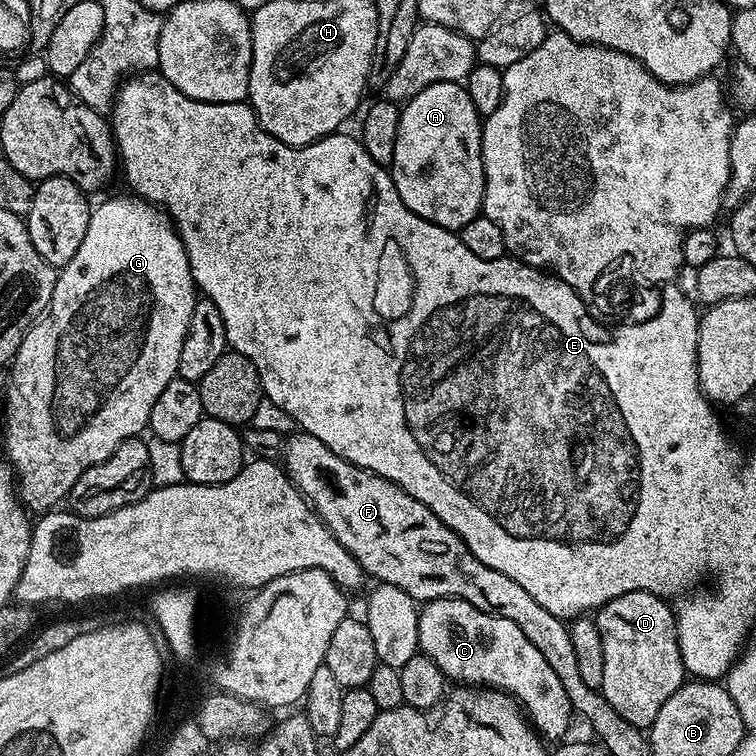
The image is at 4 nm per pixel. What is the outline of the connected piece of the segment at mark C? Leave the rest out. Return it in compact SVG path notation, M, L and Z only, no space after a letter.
M454 598L427 601L419 613L419 651L429 656L449 681L507 692L545 741L564 738L559 736L566 735L574 721L572 703L566 698L566 690L562 690L562 682L558 682L558 674L550 670L550 662L542 658L542 650L510 618L486 614L478 606Z

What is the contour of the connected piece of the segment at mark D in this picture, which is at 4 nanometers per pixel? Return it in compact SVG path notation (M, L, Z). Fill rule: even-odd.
M627 592L607 600L595 613L602 638L602 686L606 702L636 728L651 729L662 702L686 682L676 633L676 614L665 597L649 592Z

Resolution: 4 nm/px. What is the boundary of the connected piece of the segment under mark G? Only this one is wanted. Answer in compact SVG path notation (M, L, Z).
M135 194L123 195L124 196L116 196L113 200L104 200L100 205L97 203L95 207L93 207L90 226L86 226L86 238L82 238L82 246L78 246L78 254L74 254L74 258L70 258L70 262L59 269L52 301L48 303L48 307L39 321L33 324L32 327L24 333L24 337L18 346L16 355L12 357L10 371L7 373L6 392L8 392L8 397L4 400L4 452L8 455L6 460L14 473L14 479L18 485L20 503L32 514L43 514L49 510L55 509L57 505L59 505L56 503L58 503L59 500L61 503L61 501L67 497L68 491L74 486L74 482L78 482L78 478L82 478L82 474L86 474L86 470L90 470L90 466L98 466L98 462L106 462L106 458L110 458L110 454L114 454L114 450L118 450L118 446L122 446L122 442L139 437L141 435L140 427L143 429L145 425L147 425L148 419L150 418L150 410L154 406L154 402L158 402L158 394L162 394L162 390L166 390L166 386L171 380L177 379L180 371L182 346L184 345L184 339L186 338L188 327L190 326L190 318L194 314L194 306L198 299L198 289L192 277L190 262L186 258L186 250L182 246L182 238L176 232L176 226L172 223L172 219L170 219L167 212L165 212L163 208L158 208L156 205L148 203L147 200L141 200L140 197Z

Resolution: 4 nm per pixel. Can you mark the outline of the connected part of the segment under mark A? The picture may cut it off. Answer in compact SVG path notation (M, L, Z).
M463 83L431 84L400 108L398 138L394 142L390 171L404 205L432 224L459 230L466 226L466 222L481 215L484 206L482 118L478 110L474 110L474 102L470 102L470 94Z

